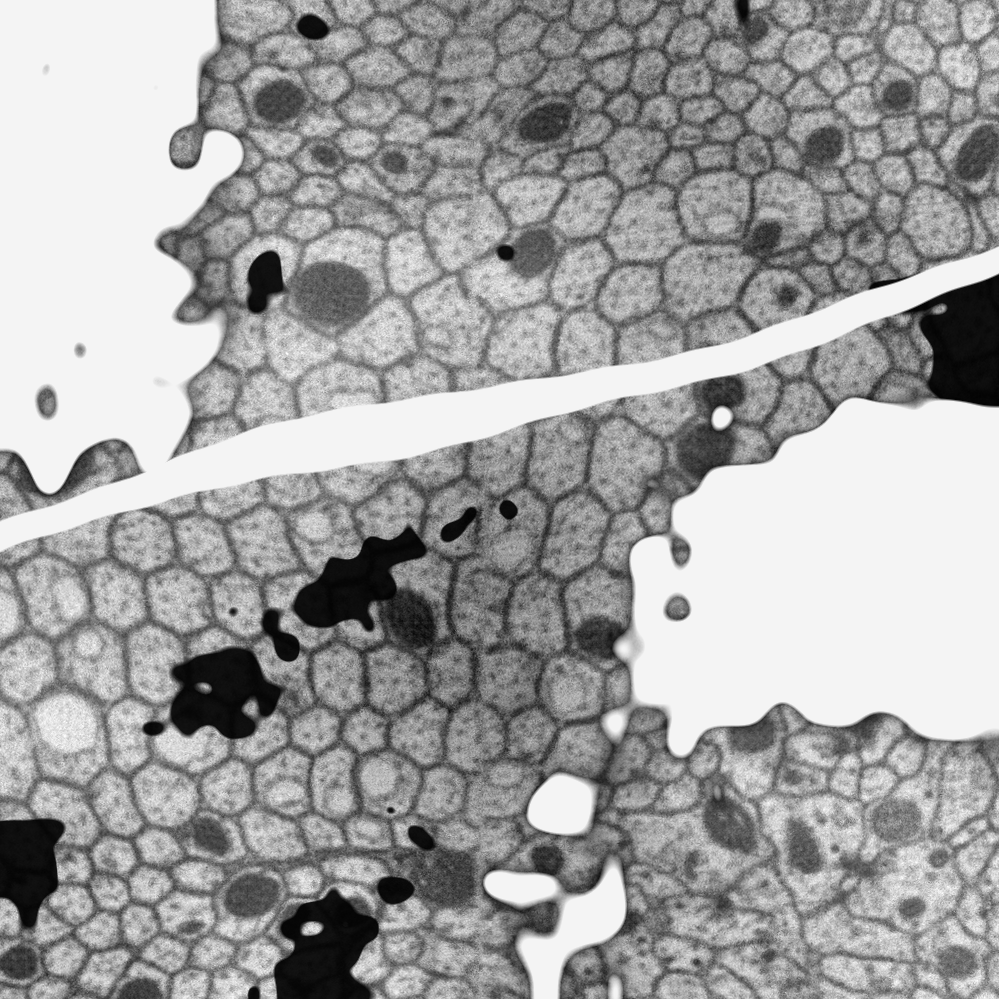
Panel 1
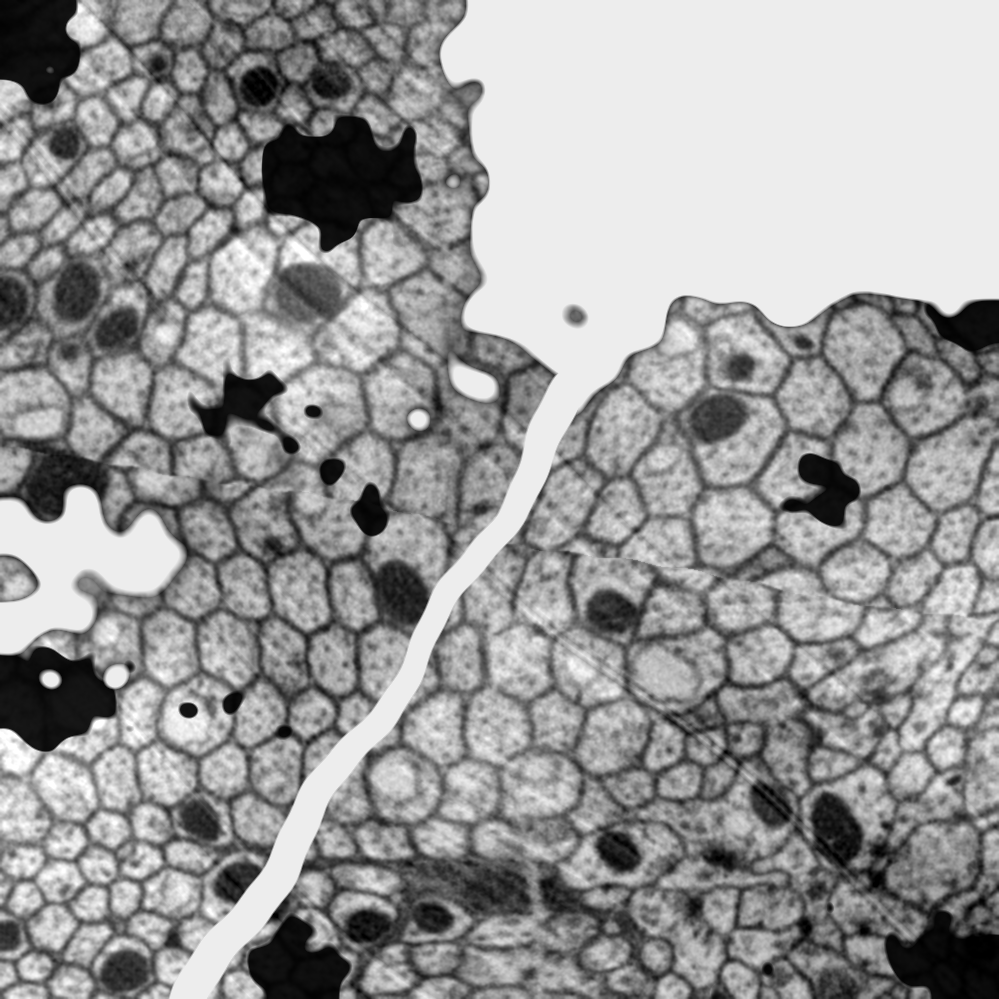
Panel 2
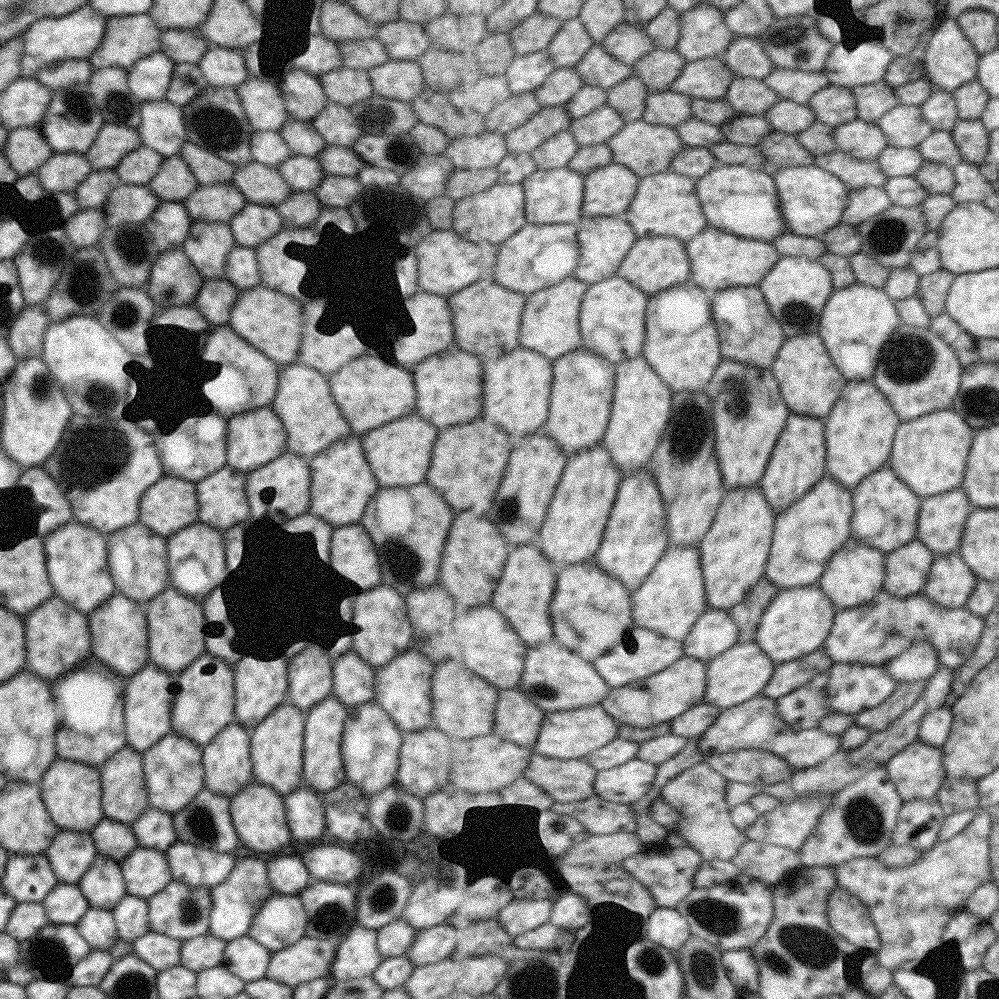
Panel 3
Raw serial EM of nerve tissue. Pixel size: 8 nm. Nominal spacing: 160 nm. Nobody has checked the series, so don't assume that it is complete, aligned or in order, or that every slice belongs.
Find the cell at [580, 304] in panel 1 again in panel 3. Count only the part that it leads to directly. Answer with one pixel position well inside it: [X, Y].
[605, 239]

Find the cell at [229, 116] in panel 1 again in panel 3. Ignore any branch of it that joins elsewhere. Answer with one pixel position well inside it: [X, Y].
[259, 100]

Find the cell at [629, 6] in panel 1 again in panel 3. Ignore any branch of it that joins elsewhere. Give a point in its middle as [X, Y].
[645, 0]

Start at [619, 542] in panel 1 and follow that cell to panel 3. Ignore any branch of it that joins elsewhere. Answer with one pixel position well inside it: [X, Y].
[636, 536]

